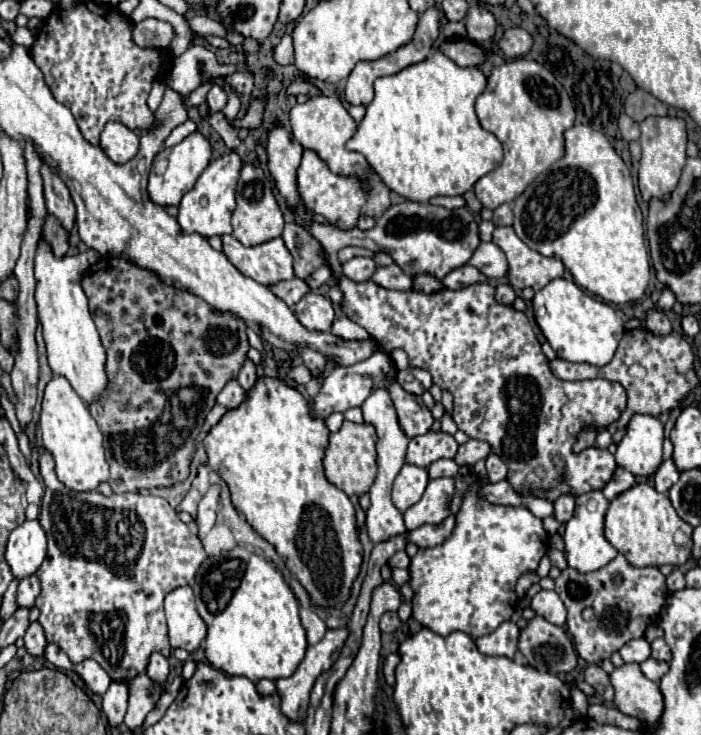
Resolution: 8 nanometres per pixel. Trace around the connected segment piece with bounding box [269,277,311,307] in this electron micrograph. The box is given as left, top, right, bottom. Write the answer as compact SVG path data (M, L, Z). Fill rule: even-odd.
M293 277L289 281L279 281L279 283L273 283L269 285L271 293L275 293L279 299L283 299L289 307L293 307L305 293L309 293L311 289L307 287L307 283L299 277Z

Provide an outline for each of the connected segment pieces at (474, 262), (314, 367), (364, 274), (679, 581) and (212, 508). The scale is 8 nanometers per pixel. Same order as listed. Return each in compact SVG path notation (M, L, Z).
M479 243L477 251L469 259L469 265L479 269L487 279L499 279L507 273L505 253L495 243Z
M303 347L303 349L299 351L299 355L301 355L301 359L303 359L303 363L305 363L305 367L307 367L309 371L313 371L313 373L321 373L321 371L323 371L327 359L325 359L319 351L313 351L313 349L309 349L309 347Z
M353 257L343 263L343 273L353 281L367 281L371 279L375 267L377 263L373 261L373 257Z
M675 567L673 571L671 571L671 575L667 577L667 589L673 593L673 591L679 591L679 589L683 589L685 587L685 577L683 577L683 573Z
M213 485L201 499L199 503L199 509L197 509L197 517L195 517L195 523L199 527L199 539L203 539L211 527L215 525L215 515L217 515L217 509L219 509L219 487Z

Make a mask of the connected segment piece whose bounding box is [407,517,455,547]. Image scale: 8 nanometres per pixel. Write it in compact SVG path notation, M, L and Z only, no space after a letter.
M455 517L445 519L441 525L423 525L407 533L407 543L415 543L417 547L435 547L443 543L455 525Z

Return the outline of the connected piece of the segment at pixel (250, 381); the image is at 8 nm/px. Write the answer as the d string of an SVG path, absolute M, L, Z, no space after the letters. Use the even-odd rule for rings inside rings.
M247 359L245 365L241 367L241 373L239 373L237 381L239 381L239 385L241 385L245 391L251 391L253 385L257 383L257 369L255 369L255 365L253 365L249 359Z

